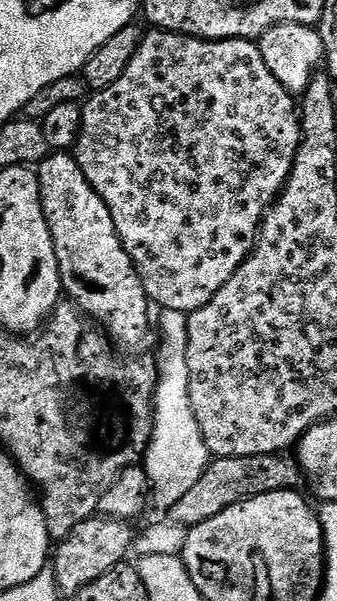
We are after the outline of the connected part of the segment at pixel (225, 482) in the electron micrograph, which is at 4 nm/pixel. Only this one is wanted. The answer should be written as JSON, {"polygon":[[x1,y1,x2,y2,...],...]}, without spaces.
{"polygon":[[257,455,256,457,216,457,208,465,206,471,173,503,169,511,170,520,178,525,200,525,205,519,213,519,213,515,221,515,229,507,246,501,248,497,265,495,278,489,295,489,301,481,301,470,294,460,287,455]]}

